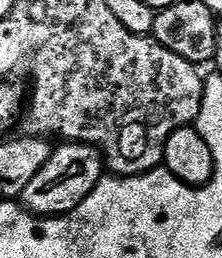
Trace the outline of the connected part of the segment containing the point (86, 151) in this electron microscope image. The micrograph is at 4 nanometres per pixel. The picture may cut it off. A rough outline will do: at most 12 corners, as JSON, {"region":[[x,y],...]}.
{"region":[[61,143],[22,203],[64,216],[105,175],[95,144]]}

